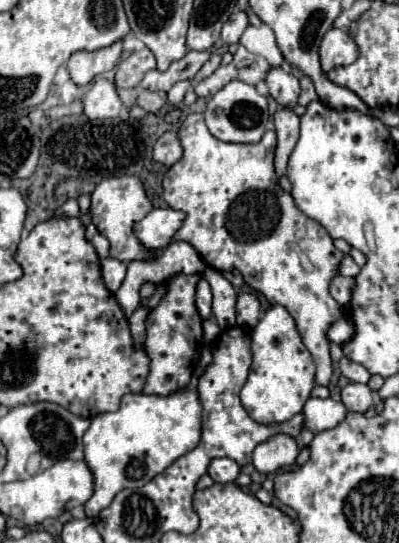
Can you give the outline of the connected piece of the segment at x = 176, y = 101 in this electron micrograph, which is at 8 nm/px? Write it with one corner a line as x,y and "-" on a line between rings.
189,80
177,82
177,84
167,92
167,104
169,104
169,106
179,106
181,100
183,100
183,96
185,96
185,90
187,90
189,86
191,86

